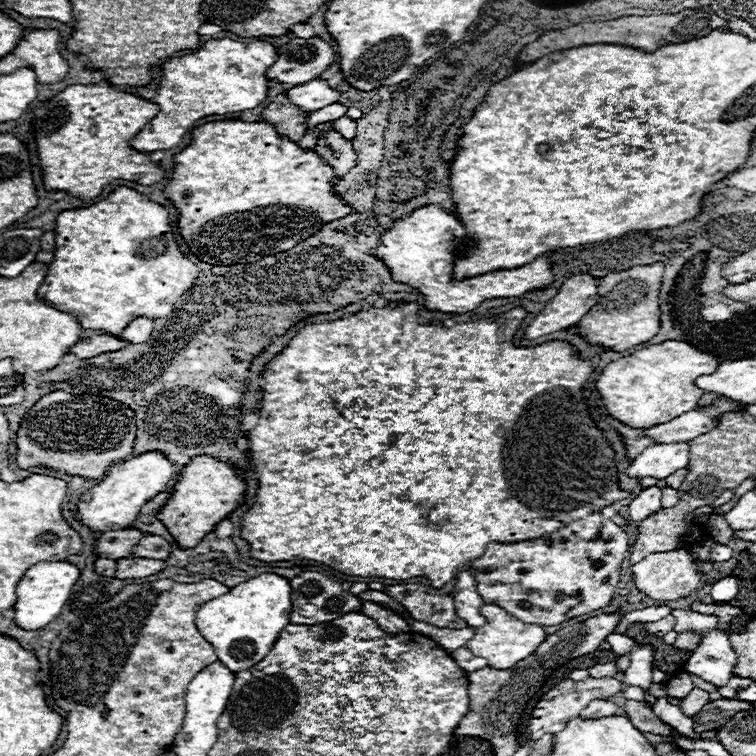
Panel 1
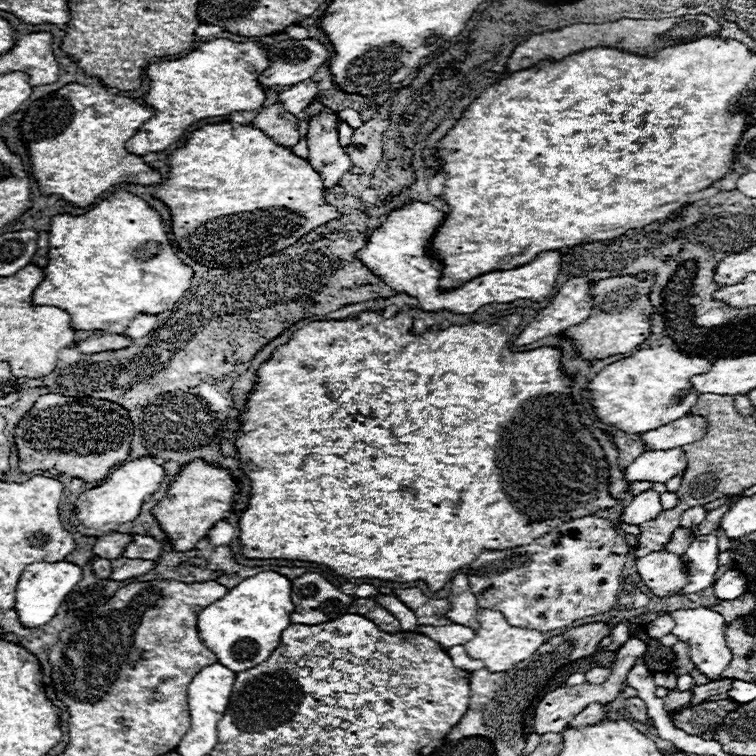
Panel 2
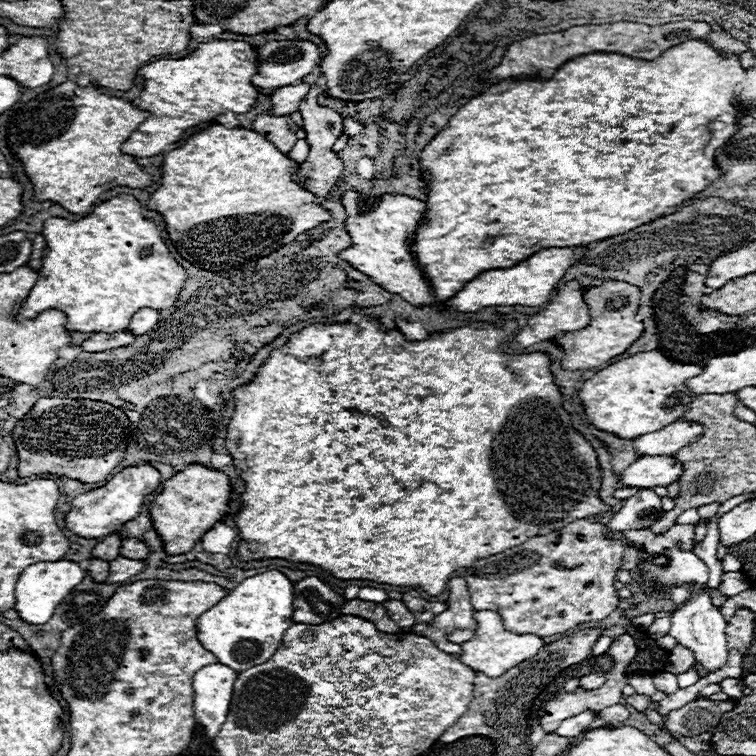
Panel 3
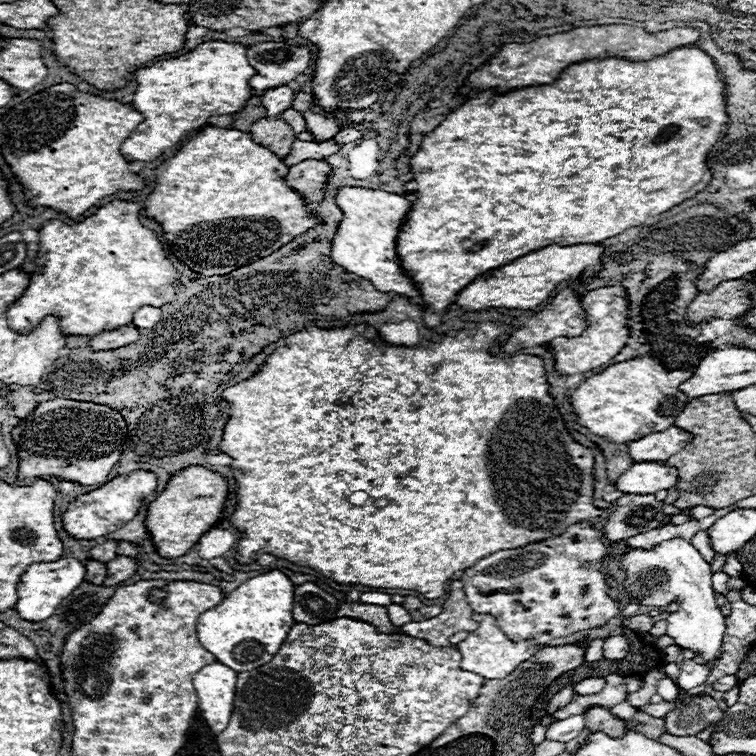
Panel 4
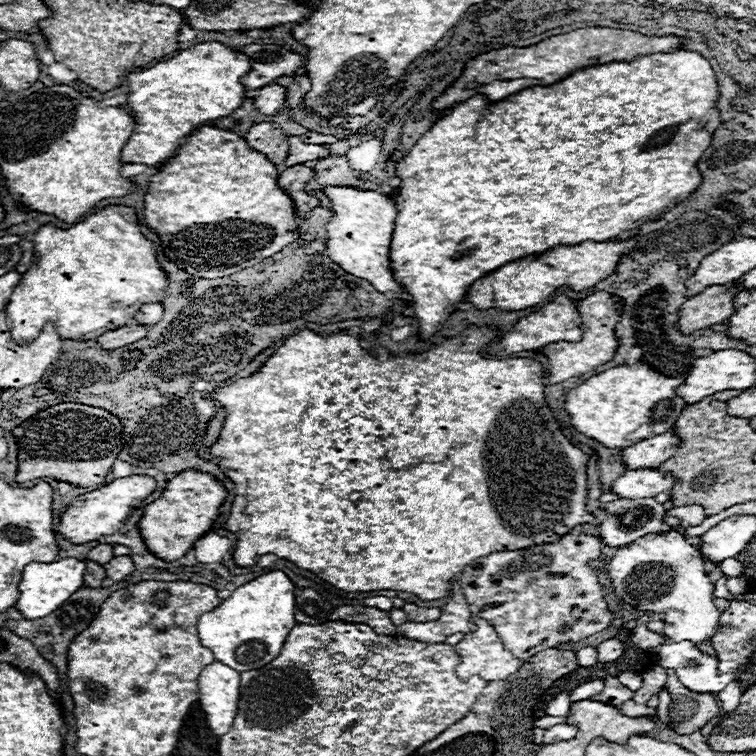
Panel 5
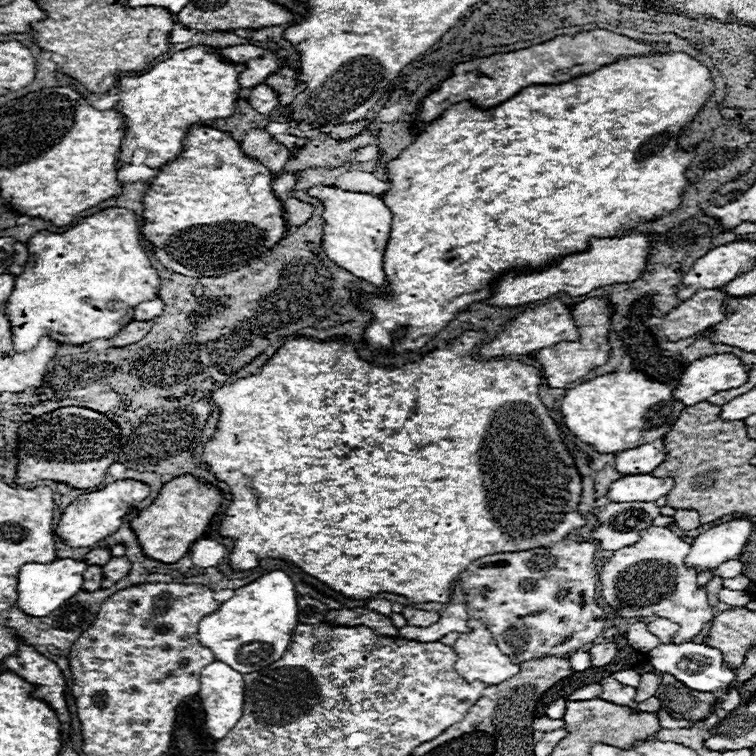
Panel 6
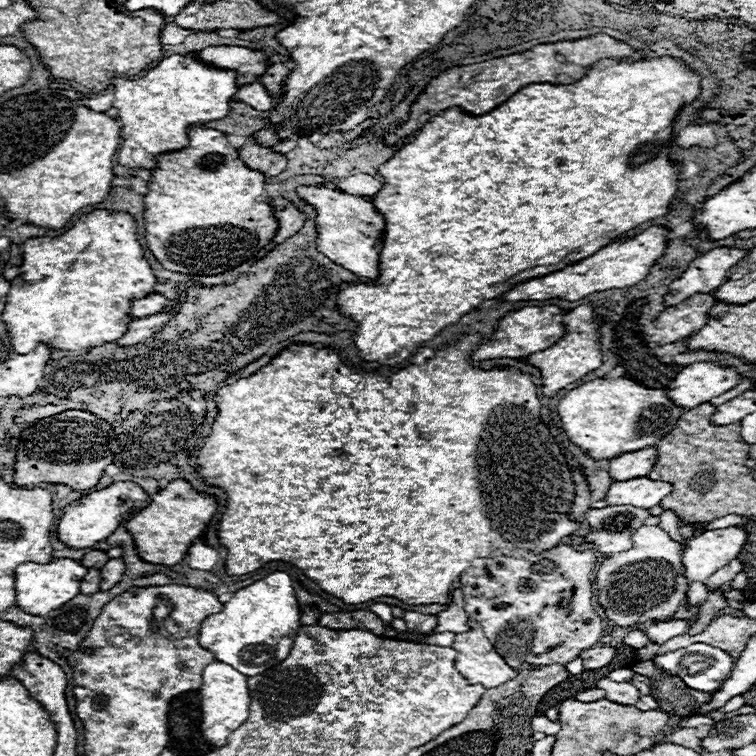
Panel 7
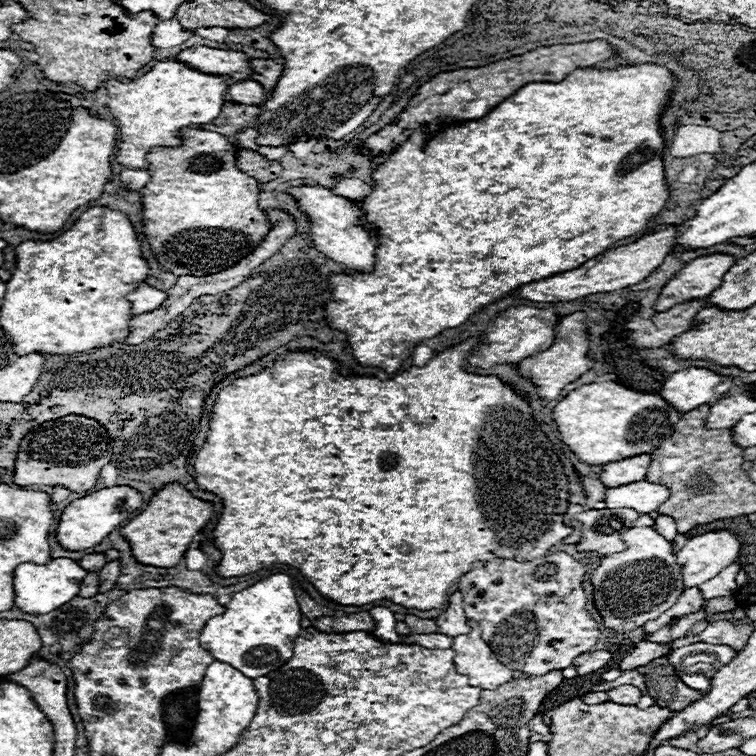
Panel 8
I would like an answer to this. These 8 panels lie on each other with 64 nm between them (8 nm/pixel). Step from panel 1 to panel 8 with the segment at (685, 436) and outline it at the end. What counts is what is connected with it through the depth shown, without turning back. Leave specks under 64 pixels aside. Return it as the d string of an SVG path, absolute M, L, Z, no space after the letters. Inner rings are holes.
M638 454L638 456L618 460L618 462L610 462L604 466L602 480L608 488L622 486L622 484L636 482L636 480L644 480L650 462L652 462L650 454Z

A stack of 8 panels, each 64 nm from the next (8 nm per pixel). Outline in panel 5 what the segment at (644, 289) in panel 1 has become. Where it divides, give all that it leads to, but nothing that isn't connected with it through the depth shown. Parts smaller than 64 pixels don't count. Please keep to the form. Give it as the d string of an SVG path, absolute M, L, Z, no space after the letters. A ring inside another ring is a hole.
M594 292L586 296L584 300L578 302L578 312L582 318L582 340L580 342L552 342L542 348L542 352L550 360L550 382L564 382L572 376L580 376L592 368L598 368L606 362L610 362L618 350L618 340L616 340L616 324L620 322L620 312L622 312L622 300L618 296L612 296L608 292Z

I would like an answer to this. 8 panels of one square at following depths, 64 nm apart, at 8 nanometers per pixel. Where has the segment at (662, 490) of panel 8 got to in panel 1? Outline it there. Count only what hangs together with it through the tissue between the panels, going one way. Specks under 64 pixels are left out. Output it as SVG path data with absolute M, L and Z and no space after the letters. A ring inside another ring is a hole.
M690 442L676 444L652 444L640 456L636 456L628 468L628 476L634 478L666 478L678 468L686 468L690 458Z

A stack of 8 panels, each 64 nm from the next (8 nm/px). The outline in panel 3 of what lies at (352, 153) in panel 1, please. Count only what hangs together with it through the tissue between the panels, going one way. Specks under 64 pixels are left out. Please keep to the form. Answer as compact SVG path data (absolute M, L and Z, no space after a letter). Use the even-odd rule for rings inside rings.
M312 86L306 100L300 104L300 114L302 114L302 126L306 130L306 142L310 146L310 154L308 158L302 162L302 170L300 174L306 174L312 178L312 182L308 184L308 190L310 192L316 192L318 198L324 198L330 194L332 186L336 184L336 180L340 178L342 170L344 170L344 162L338 158L338 152L332 150L336 138L338 138L338 126L336 126L336 118L338 114L332 110L332 108L326 108L326 106L320 106L316 100L318 100L318 88Z

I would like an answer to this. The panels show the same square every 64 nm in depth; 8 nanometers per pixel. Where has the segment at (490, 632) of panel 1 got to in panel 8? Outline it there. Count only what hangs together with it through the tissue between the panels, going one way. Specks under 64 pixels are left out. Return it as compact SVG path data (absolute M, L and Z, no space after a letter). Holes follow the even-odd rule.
M470 620L468 624L470 624L472 630L470 630L468 634L456 636L456 638L454 638L454 644L452 644L452 650L456 652L456 656L454 656L454 666L456 666L456 670L458 670L460 674L464 674L472 686L480 686L482 690L494 690L494 688L510 682L510 680L514 678L514 672L508 670L508 668L496 658L496 654L492 652L492 648L482 640L482 636L480 636L480 626L478 626L476 622L472 622L472 620Z

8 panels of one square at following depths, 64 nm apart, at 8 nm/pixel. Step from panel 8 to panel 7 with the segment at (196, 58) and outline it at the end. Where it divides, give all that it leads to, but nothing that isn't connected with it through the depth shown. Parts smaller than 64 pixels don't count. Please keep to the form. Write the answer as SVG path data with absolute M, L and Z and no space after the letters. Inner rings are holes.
M208 46L200 50L198 56L204 62L214 64L218 68L236 70L238 86L258 82L270 64L268 56L262 50L252 50L252 48L242 48L242 46Z

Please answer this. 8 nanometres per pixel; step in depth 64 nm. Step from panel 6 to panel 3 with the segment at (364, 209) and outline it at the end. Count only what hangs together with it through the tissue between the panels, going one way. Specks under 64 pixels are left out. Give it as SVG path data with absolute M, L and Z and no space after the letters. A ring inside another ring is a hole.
M346 192L342 204L348 212L346 228L354 242L354 246L342 252L342 258L348 260L354 268L360 268L360 272L364 272L366 276L372 276L372 280L376 280L376 284L380 284L384 290L400 294L404 300L408 300L418 308L438 304L430 280L418 268L416 256L410 252L412 238L420 226L420 220L424 220L426 204L416 198L388 194L382 198L380 206L376 206L370 212L364 212L364 216L358 216L360 208L358 208L356 192Z

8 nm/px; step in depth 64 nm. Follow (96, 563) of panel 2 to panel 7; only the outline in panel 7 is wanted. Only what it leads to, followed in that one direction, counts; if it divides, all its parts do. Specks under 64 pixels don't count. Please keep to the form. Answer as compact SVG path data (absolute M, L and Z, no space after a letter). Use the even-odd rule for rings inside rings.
M92 568L92 570L88 570L88 574L84 576L84 580L82 580L82 584L80 584L80 592L82 592L82 594L94 594L94 592L98 592L98 590L100 590L100 570Z

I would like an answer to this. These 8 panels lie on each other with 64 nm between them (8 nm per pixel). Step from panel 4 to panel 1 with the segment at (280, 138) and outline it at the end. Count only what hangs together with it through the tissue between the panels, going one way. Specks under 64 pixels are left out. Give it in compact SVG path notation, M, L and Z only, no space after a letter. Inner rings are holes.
M278 94L274 102L262 112L262 120L274 122L280 128L280 134L290 136L292 140L300 140L306 134L306 112L298 106L290 104L286 94Z

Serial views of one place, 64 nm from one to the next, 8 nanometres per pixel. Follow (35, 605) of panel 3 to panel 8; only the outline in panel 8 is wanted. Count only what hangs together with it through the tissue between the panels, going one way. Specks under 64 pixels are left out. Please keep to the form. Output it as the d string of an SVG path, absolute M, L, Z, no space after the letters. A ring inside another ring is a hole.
M54 558L48 564L32 564L24 562L14 570L14 592L16 592L16 608L28 614L48 614L62 604L70 602L78 596L78 588L82 578L88 572L78 566L78 562L70 558Z

